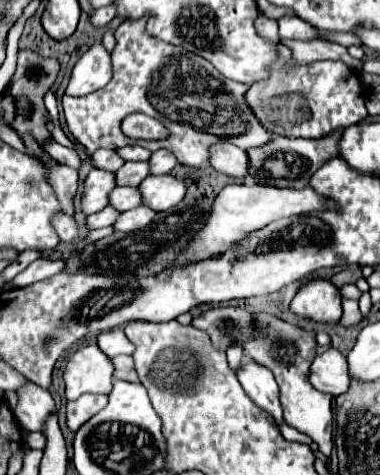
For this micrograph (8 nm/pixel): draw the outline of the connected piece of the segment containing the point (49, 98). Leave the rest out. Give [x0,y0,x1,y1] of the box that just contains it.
[46,91,62,127]

